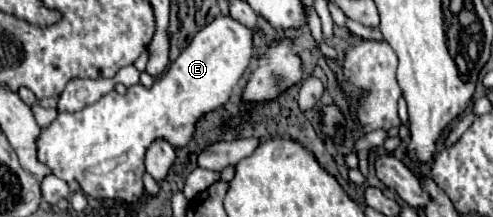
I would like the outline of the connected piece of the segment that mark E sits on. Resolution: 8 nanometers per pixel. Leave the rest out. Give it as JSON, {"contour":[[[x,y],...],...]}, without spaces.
{"contour":[[[216,17],[210,25],[200,29],[190,45],[180,53],[180,57],[170,65],[170,69],[154,83],[152,89],[142,87],[140,83],[130,87],[126,95],[116,91],[106,93],[92,105],[86,105],[82,111],[66,113],[58,111],[58,117],[40,129],[38,135],[38,161],[44,163],[56,177],[64,181],[76,179],[82,191],[94,199],[120,199],[120,201],[136,201],[142,191],[142,175],[144,175],[144,153],[150,143],[158,137],[164,137],[174,147],[184,147],[194,133],[196,121],[208,113],[224,105],[248,69],[252,57],[252,39],[254,33],[240,25],[232,17]]]}

